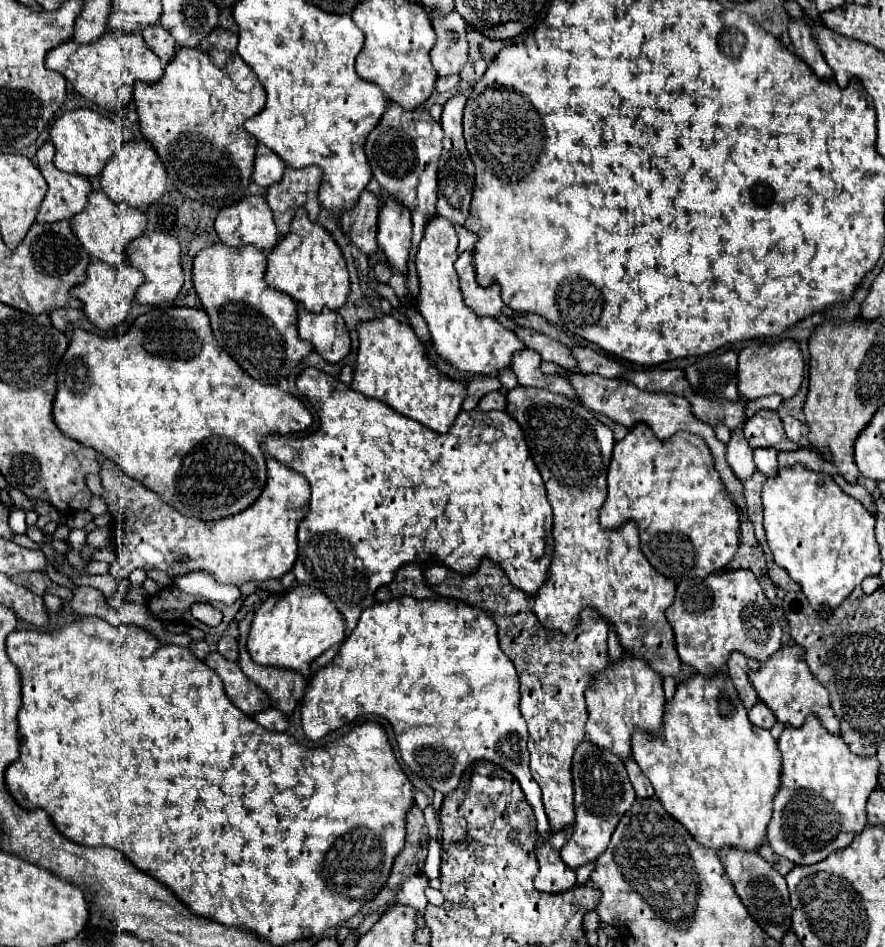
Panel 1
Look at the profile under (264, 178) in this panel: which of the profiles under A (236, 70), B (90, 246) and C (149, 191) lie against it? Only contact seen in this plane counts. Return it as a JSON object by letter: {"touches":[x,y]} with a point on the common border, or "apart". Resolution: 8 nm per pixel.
{"A":{"touches":[254,160]},"B":"apart","C":"apart"}

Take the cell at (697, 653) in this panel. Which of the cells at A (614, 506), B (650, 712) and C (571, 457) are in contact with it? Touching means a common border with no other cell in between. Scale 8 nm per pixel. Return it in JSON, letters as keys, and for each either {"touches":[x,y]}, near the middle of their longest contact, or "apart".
{"A":{"touches":[701,577]},"B":"apart","C":{"touches":[672,626]}}

